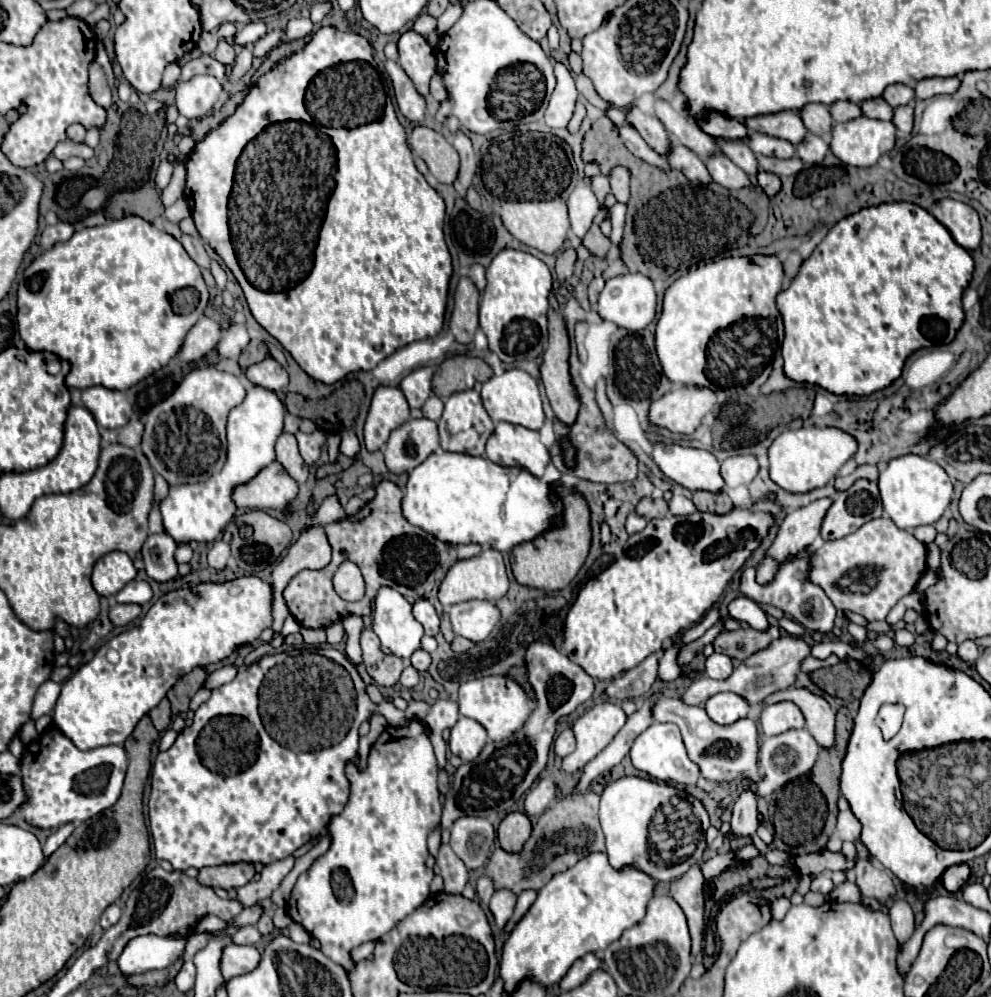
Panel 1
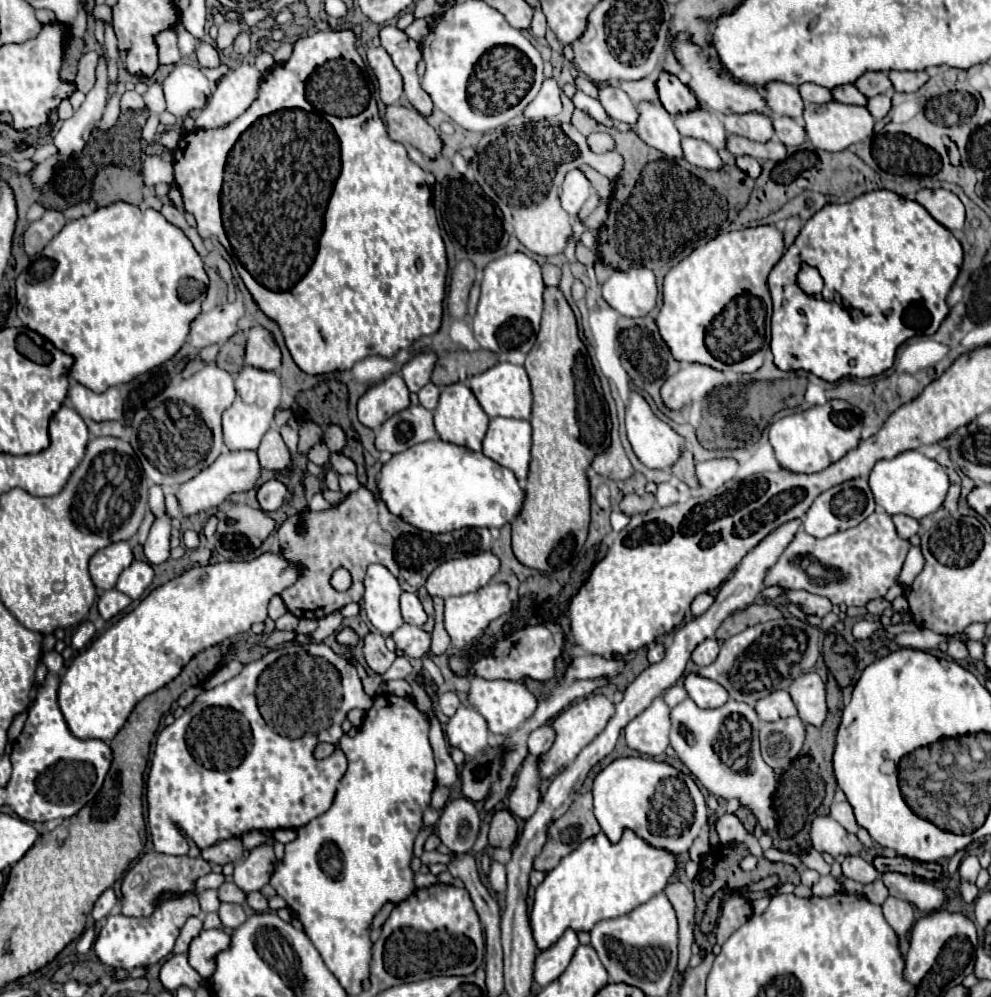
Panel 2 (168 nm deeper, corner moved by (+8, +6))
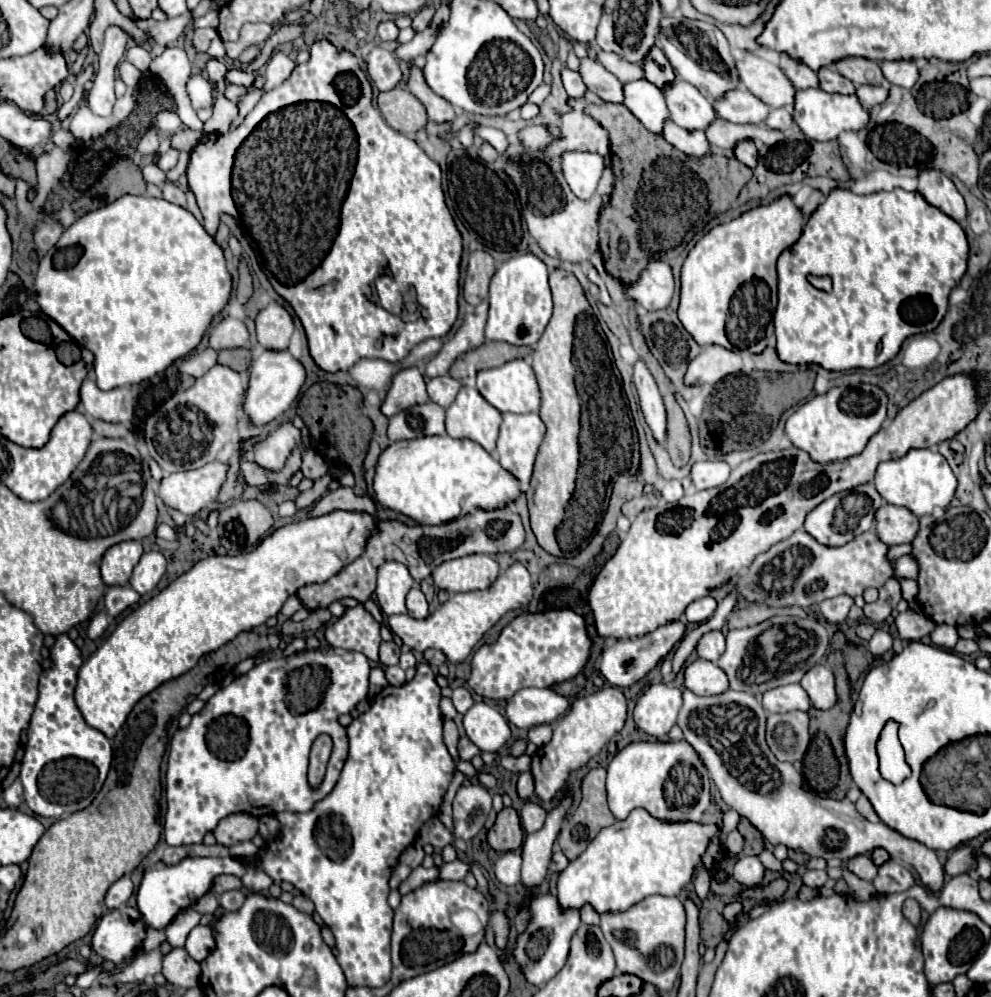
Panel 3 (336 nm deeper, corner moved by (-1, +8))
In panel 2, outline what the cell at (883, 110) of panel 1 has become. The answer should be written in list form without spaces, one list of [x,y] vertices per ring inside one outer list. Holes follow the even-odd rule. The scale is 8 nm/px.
[[[853,84],[835,86],[835,88],[831,88],[831,94],[833,94],[833,98],[837,102],[843,102],[843,104],[857,104],[857,106],[865,106],[867,104],[867,98]]]

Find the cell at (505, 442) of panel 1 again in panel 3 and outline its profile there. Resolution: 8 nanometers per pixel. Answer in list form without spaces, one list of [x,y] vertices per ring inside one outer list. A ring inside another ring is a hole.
[[[504,414],[496,454],[502,468],[512,472],[522,482],[522,488],[530,482],[544,432],[546,426],[538,414]]]

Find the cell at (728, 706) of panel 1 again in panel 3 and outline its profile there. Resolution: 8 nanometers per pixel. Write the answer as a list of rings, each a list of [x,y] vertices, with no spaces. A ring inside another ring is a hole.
[[[698,658],[684,670],[686,688],[698,696],[716,696],[728,690],[726,674],[712,662]]]

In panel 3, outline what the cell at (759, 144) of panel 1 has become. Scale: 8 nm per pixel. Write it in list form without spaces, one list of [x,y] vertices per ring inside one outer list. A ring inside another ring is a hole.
[[[740,86],[738,90],[728,92],[722,100],[714,102],[716,114],[734,124],[758,124],[762,126],[768,118],[770,106],[760,102],[750,90]]]

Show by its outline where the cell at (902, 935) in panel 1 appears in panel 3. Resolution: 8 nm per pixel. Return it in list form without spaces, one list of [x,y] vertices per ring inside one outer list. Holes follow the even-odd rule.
[[[904,900],[904,908],[902,908],[902,914],[904,914],[904,918],[908,920],[908,922],[912,922],[914,926],[918,926],[920,924],[920,918],[922,918],[922,908],[918,906],[918,902],[916,900]]]

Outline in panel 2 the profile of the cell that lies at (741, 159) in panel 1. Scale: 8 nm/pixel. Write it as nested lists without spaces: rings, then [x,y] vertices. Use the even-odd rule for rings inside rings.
[[[699,106],[695,110],[675,114],[673,122],[675,122],[681,136],[691,136],[691,138],[705,140],[715,150],[723,150],[727,132],[723,128],[721,118],[715,112],[711,112],[707,106]]]

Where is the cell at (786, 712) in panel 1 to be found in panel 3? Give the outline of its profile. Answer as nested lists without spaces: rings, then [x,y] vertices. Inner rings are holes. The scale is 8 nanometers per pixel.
[[[788,684],[788,686],[768,690],[764,694],[762,706],[770,714],[774,714],[774,712],[786,714],[786,712],[792,712],[792,710],[808,712],[810,700],[808,700],[808,694],[804,692],[804,688],[800,684]]]

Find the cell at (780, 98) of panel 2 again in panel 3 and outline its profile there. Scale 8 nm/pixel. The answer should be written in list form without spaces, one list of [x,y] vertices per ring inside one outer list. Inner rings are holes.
[[[762,48],[762,54],[748,54],[738,62],[738,74],[742,84],[770,108],[791,106],[793,118],[796,88],[780,70],[778,52]]]

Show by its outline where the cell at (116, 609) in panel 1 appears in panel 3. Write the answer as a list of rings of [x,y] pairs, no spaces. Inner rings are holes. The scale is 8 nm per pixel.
[[[128,584],[126,586],[110,586],[106,592],[106,612],[110,616],[122,614],[126,608],[136,604],[140,600],[140,594],[132,590]]]

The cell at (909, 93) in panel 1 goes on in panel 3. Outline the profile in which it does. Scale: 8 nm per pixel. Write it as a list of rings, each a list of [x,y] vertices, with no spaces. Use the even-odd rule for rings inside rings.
[[[844,58],[840,62],[834,62],[832,68],[838,70],[848,80],[852,80],[856,86],[862,86],[862,84],[880,86],[880,84],[884,84],[884,74],[880,70],[880,64],[874,60]]]

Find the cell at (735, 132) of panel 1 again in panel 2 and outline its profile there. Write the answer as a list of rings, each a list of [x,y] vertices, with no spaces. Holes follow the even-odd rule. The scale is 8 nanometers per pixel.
[[[663,70],[659,72],[657,94],[659,94],[663,108],[669,114],[689,112],[691,108],[697,108],[697,100],[695,100],[695,96],[691,96],[691,90],[677,76],[663,72]]]

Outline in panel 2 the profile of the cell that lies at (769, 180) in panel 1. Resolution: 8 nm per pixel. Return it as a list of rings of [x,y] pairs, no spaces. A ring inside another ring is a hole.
[[[739,156],[739,158],[737,158],[737,166],[739,166],[747,176],[751,176],[751,178],[757,178],[757,176],[761,174],[759,162],[757,162],[755,158],[751,158],[751,156]]]

